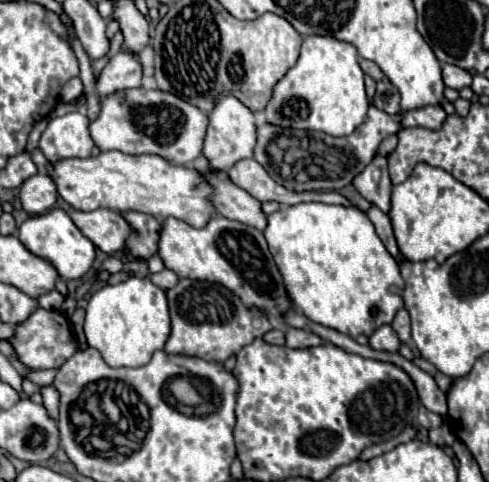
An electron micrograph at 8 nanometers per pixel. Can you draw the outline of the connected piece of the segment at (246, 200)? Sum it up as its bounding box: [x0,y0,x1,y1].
[204,173,266,231]

